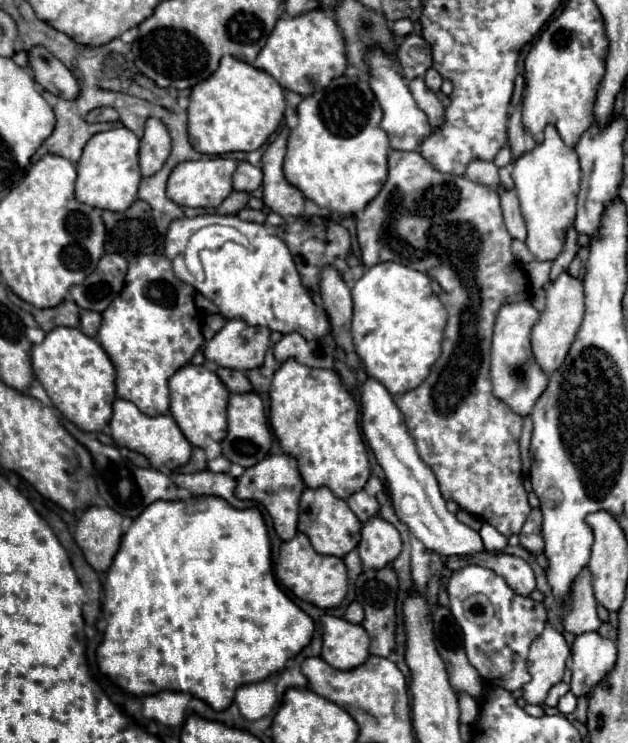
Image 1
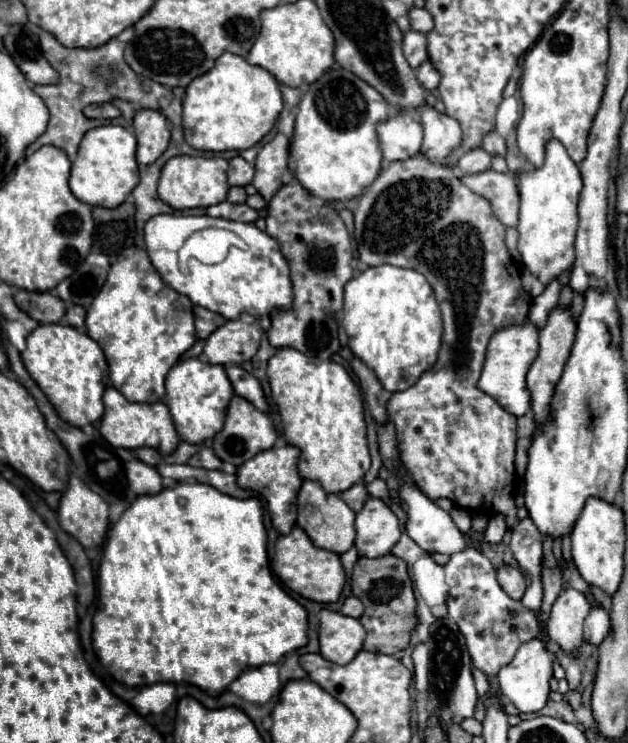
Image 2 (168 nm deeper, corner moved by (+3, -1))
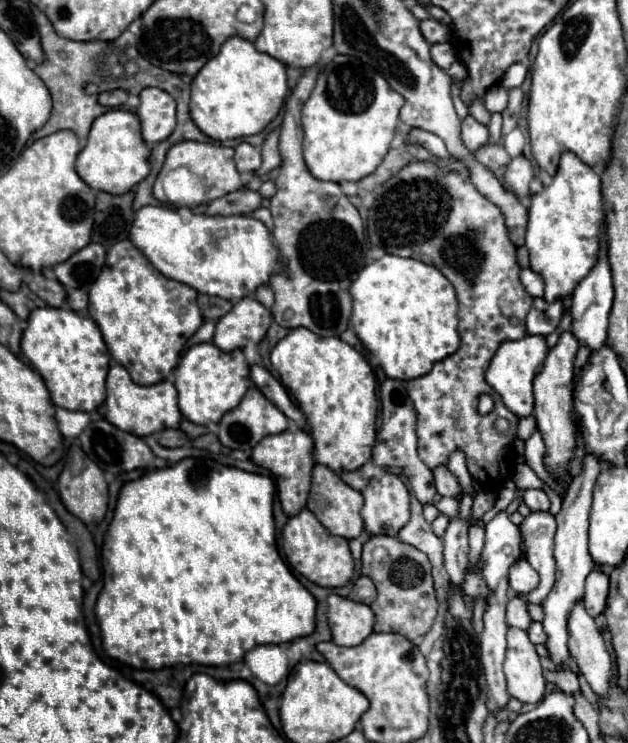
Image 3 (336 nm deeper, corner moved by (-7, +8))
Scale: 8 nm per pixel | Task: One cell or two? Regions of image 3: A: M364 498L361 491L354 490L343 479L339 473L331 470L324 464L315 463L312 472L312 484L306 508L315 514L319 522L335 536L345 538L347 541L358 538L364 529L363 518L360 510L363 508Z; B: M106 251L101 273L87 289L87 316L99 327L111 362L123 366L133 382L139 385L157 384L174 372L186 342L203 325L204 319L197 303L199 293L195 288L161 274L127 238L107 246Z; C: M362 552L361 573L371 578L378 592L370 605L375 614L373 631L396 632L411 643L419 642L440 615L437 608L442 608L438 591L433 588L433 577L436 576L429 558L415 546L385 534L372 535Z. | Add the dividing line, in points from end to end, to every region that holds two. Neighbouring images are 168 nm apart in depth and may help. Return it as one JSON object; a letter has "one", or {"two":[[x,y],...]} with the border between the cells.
{"A":"one","B":"one","C":"one"}

